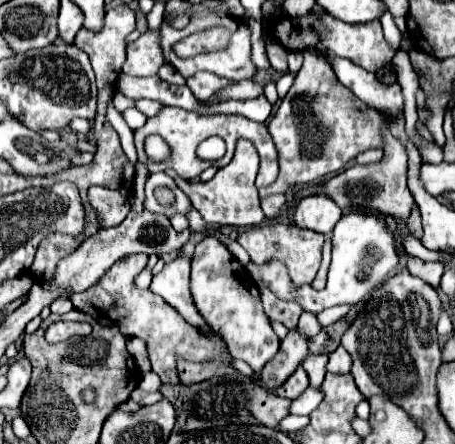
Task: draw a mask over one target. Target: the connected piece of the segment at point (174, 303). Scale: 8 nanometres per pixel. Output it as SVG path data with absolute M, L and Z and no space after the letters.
M177 257L175 261L167 263L165 269L153 277L151 291L165 299L177 313L199 331L209 331L209 325L197 315L197 307L193 307L193 297L189 295L189 263L187 257Z

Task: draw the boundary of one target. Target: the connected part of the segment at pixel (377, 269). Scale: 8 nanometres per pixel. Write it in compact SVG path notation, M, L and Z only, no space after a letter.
M353 211L341 217L333 231L333 251L331 251L331 265L329 265L329 275L327 275L327 285L323 291L315 291L313 287L297 287L285 263L273 259L263 265L257 265L249 261L245 265L247 275L265 287L269 287L281 301L295 301L303 307L303 311L309 313L319 313L327 307L335 305L355 305L359 301L365 301L369 293L385 281L389 275L395 273L397 269L397 247L393 235L385 229L385 219L379 215L363 215L361 211Z

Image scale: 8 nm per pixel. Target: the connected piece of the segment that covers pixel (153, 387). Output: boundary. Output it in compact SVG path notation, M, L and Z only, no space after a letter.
M153 371L143 373L139 387L145 389L145 391L159 391L159 389L161 389L161 379L159 379L159 375L153 373Z

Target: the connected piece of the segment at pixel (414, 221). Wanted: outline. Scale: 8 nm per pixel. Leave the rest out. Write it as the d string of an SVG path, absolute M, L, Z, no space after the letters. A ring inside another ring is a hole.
M415 203L415 207L413 207L413 211L411 211L411 217L407 219L407 229L409 229L409 233L411 233L413 237L421 239L421 235L423 235L423 227L421 227L421 213L419 213L417 203Z

